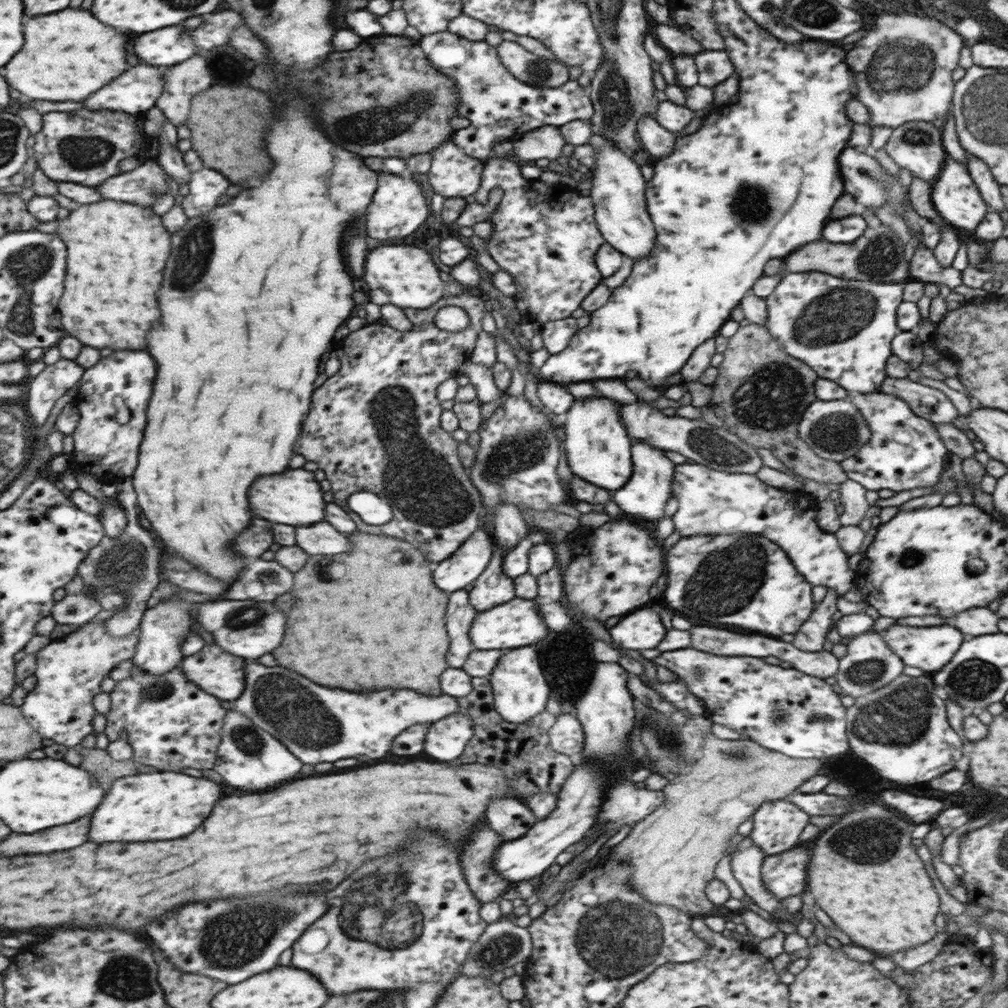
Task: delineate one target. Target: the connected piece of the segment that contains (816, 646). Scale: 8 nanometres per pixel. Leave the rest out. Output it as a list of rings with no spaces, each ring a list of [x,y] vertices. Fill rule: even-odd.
[[[827,589],[825,597],[811,613],[810,618],[807,618],[807,622],[799,626],[799,632],[794,634],[793,640],[790,642],[794,648],[802,652],[823,650],[825,637],[835,622],[831,616],[836,610],[837,597],[838,595],[832,589]]]

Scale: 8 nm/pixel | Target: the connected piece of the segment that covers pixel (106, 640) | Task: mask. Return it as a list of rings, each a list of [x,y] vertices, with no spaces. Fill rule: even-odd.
[[[107,622],[87,623],[60,640],[52,640],[36,654],[37,684],[24,698],[20,706],[31,726],[35,726],[45,736],[57,744],[67,747],[81,744],[93,734],[93,720],[97,708],[93,705],[95,696],[103,693],[101,684],[111,678],[111,672],[123,664],[133,662],[138,654],[141,640],[141,624],[133,633],[125,637],[115,637],[107,632]]]

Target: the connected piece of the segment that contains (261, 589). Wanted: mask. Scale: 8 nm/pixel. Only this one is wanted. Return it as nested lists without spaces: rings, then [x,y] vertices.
[[[257,560],[247,566],[247,570],[243,570],[243,582],[235,580],[225,593],[225,600],[251,599],[267,602],[289,592],[295,584],[293,572],[275,560]]]

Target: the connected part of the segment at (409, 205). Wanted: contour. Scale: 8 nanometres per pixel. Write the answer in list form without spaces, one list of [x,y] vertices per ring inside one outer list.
[[[384,170],[378,172],[379,184],[375,190],[373,200],[365,214],[365,234],[369,238],[377,240],[389,240],[389,238],[405,238],[411,232],[419,228],[419,224],[427,216],[427,204],[421,196],[421,190],[411,179],[403,180],[399,175],[386,173]]]

